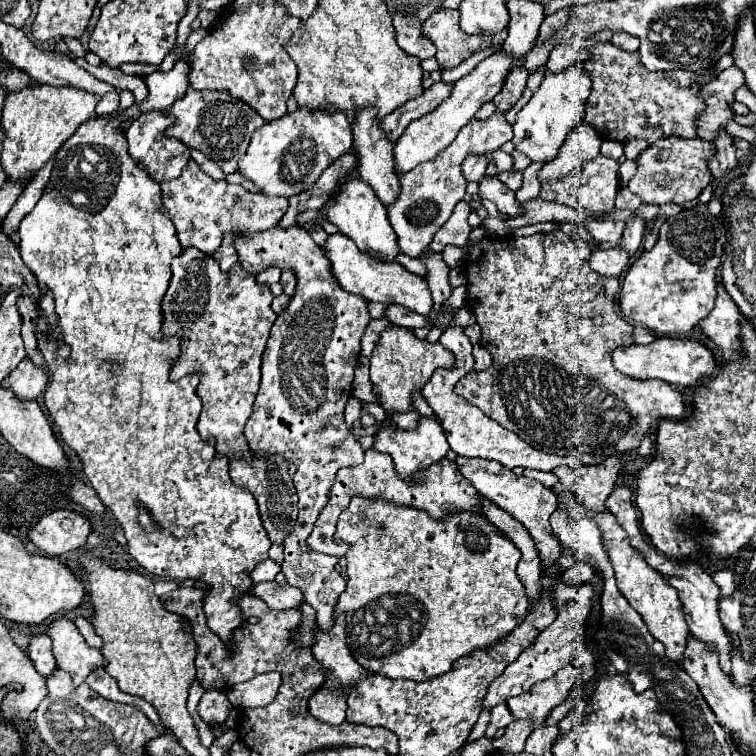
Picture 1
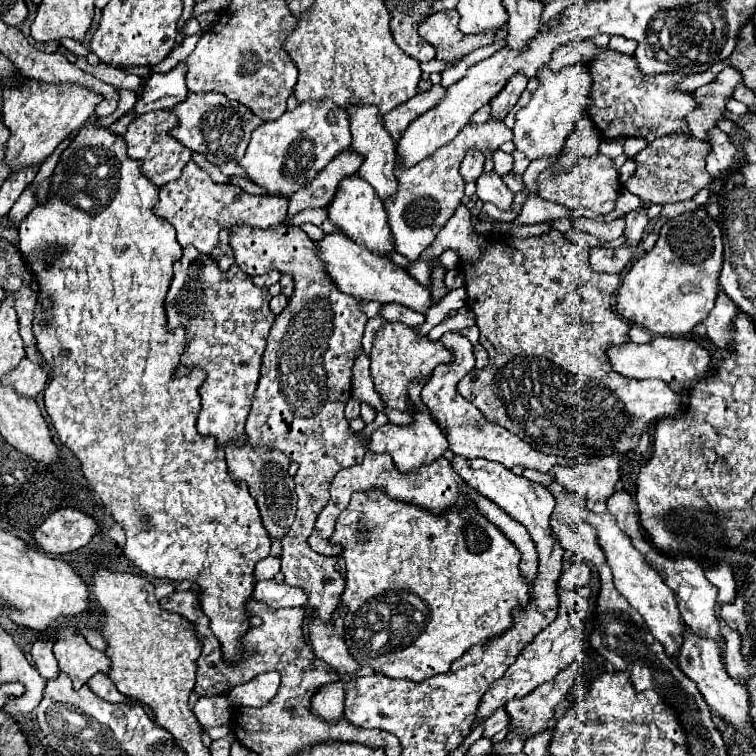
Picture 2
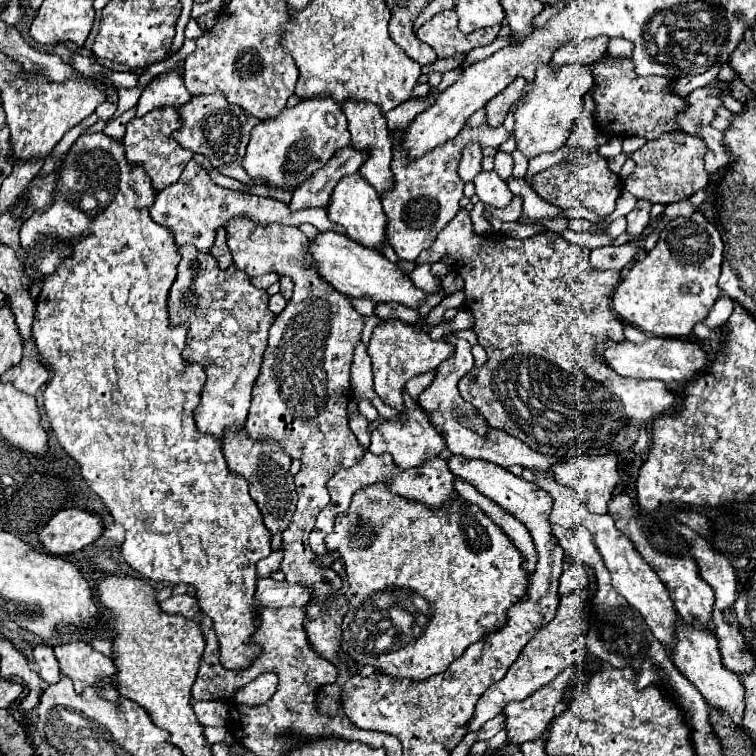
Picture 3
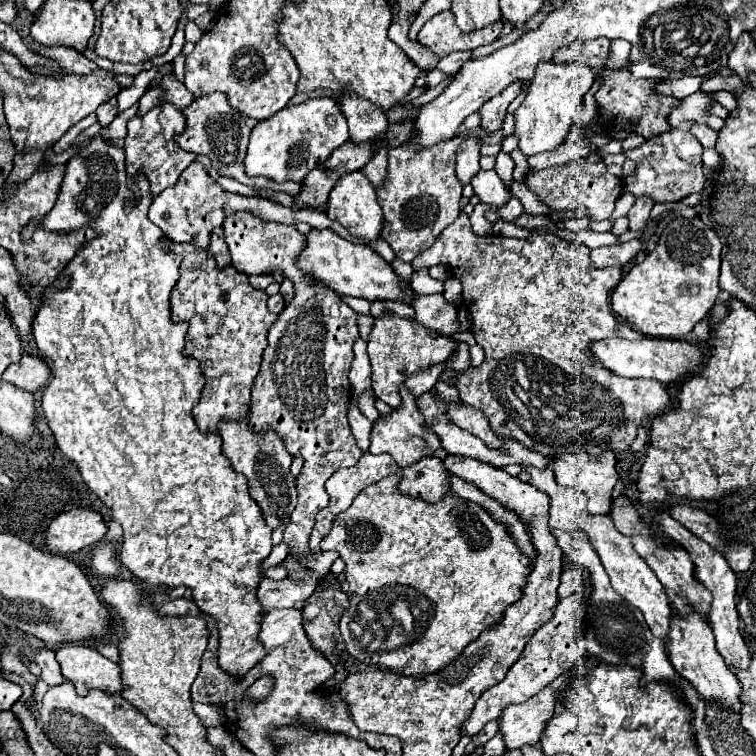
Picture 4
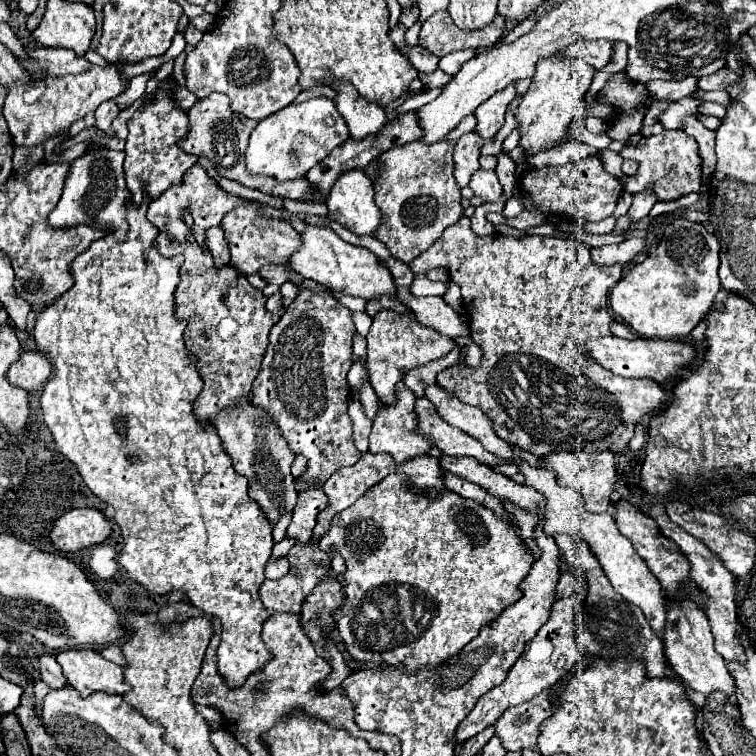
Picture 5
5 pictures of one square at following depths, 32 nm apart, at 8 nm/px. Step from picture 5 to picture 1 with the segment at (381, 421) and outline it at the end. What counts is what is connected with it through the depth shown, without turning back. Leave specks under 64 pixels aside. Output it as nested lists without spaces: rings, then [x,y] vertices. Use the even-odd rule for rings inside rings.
[[[426,416],[420,418],[420,426],[414,432],[382,428],[382,430],[376,432],[374,440],[376,440],[374,442],[374,450],[388,452],[394,458],[394,468],[396,468],[398,476],[400,478],[412,478],[412,480],[416,480],[414,476],[420,474],[422,470],[426,470],[426,466],[432,466],[434,462],[440,462],[442,458],[446,458],[446,452],[450,450],[442,426],[438,426],[436,420],[430,420]]]

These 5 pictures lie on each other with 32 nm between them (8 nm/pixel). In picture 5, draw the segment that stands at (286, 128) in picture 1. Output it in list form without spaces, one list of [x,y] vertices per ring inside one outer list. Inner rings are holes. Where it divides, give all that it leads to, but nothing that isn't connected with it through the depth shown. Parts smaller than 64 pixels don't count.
[[[310,98],[302,104],[290,104],[266,120],[260,120],[250,134],[246,148],[246,170],[248,174],[272,176],[278,182],[304,178],[306,172],[322,162],[332,148],[348,140],[348,126],[338,114],[334,100]]]

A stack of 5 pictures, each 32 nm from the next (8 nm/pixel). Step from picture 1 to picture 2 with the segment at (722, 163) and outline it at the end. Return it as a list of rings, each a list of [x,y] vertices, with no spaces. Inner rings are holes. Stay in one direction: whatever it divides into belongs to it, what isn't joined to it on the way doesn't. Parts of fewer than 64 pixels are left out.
[[[718,128],[710,130],[708,142],[712,144],[712,150],[706,158],[706,170],[716,176],[716,172],[728,172],[734,168],[736,150],[730,146],[730,136]]]

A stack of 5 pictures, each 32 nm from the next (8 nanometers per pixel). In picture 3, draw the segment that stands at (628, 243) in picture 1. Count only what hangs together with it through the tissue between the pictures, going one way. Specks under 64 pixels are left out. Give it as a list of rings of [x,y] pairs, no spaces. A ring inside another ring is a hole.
[[[640,200],[638,206],[626,216],[626,220],[628,220],[626,234],[630,234],[632,240],[640,240],[640,236],[642,236],[646,224],[648,224],[650,208],[652,208],[652,202],[648,202],[648,200]]]

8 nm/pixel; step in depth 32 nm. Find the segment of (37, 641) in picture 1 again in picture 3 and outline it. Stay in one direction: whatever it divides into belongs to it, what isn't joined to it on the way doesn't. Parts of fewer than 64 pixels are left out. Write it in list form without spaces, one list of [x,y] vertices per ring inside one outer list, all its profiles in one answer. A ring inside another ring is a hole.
[[[38,644],[34,646],[34,662],[38,664],[38,674],[44,682],[58,682],[60,680],[60,668],[58,668],[58,660],[52,652],[50,644]]]

